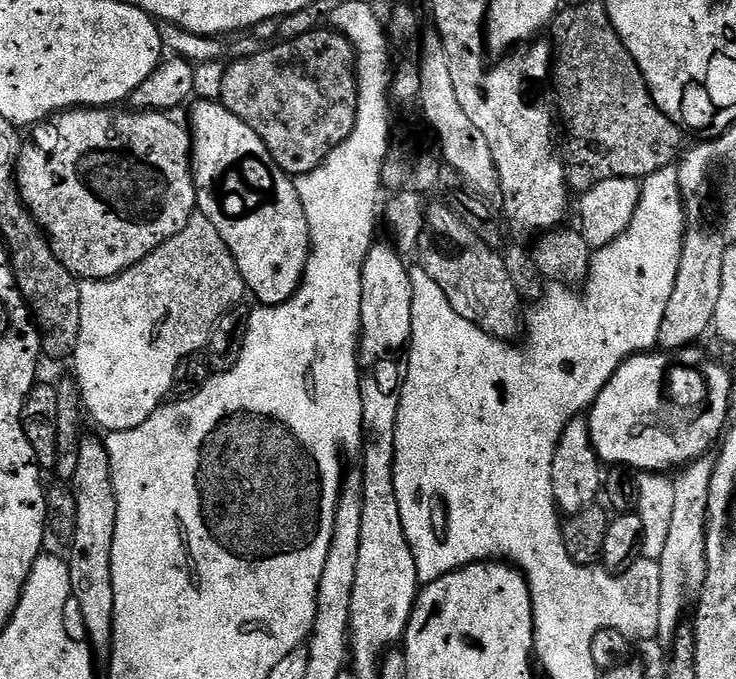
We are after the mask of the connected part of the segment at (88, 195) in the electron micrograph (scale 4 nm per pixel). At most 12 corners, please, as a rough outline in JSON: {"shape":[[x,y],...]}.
{"shape":[[162,112],[33,127],[20,197],[81,281],[197,211],[192,138]]}

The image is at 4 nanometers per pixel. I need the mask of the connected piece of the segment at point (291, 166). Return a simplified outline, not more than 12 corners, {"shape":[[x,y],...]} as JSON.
{"shape":[[339,30],[229,63],[219,103],[293,178],[356,125]]}

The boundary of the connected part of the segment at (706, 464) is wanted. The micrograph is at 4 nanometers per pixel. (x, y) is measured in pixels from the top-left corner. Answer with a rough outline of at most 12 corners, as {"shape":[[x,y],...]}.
{"shape":[[708,452],[673,479],[673,519],[658,561],[659,630],[671,649],[704,588]]}

